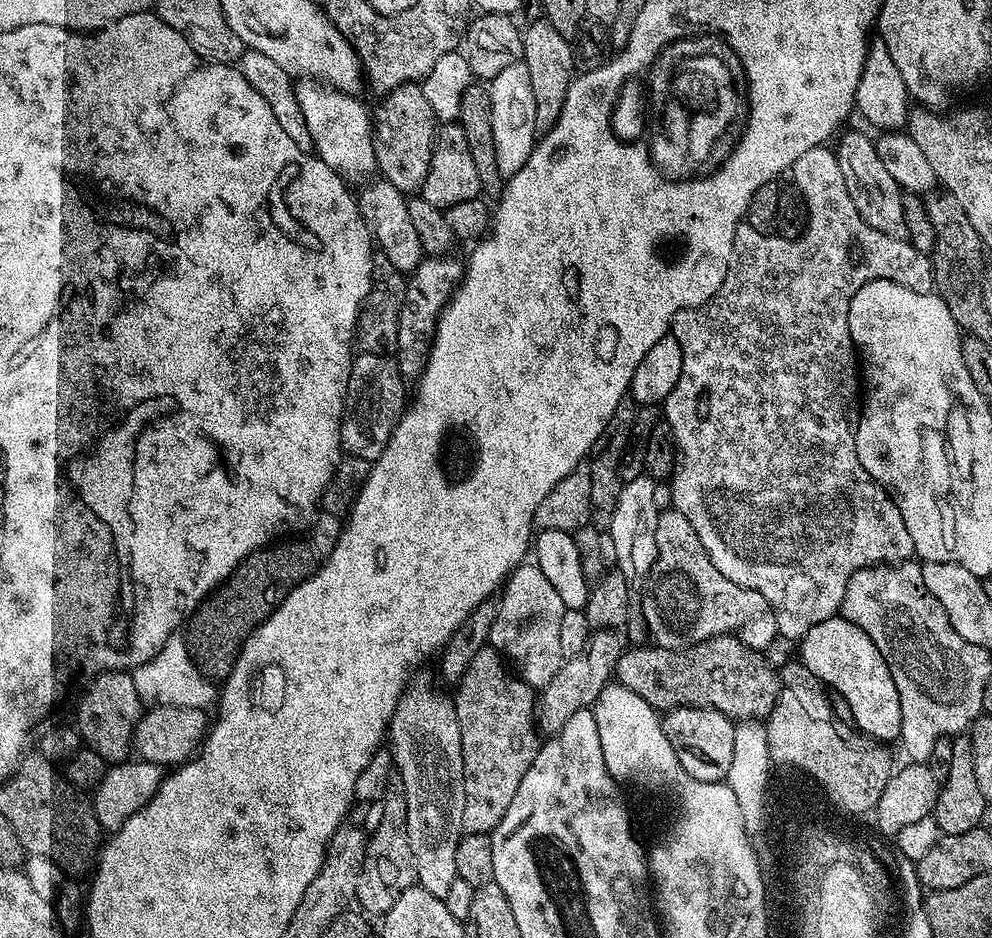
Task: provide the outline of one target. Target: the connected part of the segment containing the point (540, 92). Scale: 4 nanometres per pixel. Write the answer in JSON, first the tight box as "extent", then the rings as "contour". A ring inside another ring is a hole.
{"extent":[522,18,577,133],"contour":[[[537,18],[527,29],[523,29],[524,55],[522,63],[530,70],[530,87],[534,90],[534,122],[537,133],[548,132],[558,122],[558,114],[562,114],[562,106],[566,102],[566,94],[570,90],[577,71],[576,58],[572,55],[573,41],[569,37],[558,34],[548,21]]]}

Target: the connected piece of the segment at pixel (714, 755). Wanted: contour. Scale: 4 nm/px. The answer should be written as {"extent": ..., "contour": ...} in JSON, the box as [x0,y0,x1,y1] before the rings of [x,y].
{"extent":[662,708,736,782],"contour":[[[673,708],[663,713],[662,723],[686,774],[702,782],[720,782],[727,777],[736,733],[736,724],[729,716],[713,708]]]}

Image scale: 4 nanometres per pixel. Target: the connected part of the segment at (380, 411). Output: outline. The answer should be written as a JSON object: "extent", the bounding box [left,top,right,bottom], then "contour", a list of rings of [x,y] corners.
{"extent":[340,352,406,462],"contour":[[[361,352],[353,359],[348,393],[344,399],[344,419],[340,421],[340,447],[347,455],[357,456],[371,462],[380,457],[382,450],[386,450],[386,442],[394,430],[396,421],[400,419],[401,412],[406,407],[404,387],[406,387],[406,381],[400,375],[400,365],[391,355],[379,356],[378,354]]]}

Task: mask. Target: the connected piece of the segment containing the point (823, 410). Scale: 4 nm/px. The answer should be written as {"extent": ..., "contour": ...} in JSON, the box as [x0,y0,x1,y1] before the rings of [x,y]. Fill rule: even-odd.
{"extent":[662,146,933,642],"contour":[[[821,146],[821,147],[819,147],[819,148],[815,148],[815,149],[814,149],[814,150],[806,150],[806,154],[802,154],[802,158],[798,158],[798,162],[794,162],[794,163],[793,163],[793,164],[792,164],[792,167],[791,167],[791,169],[790,169],[790,176],[793,176],[793,178],[794,178],[794,179],[796,179],[796,180],[793,180],[793,181],[794,181],[794,187],[796,187],[796,188],[797,188],[797,190],[799,190],[799,191],[800,191],[800,192],[801,192],[801,193],[802,193],[802,194],[803,194],[803,196],[804,196],[804,201],[805,201],[805,202],[806,202],[806,206],[807,206],[807,207],[808,207],[808,228],[807,228],[807,230],[805,230],[805,232],[803,232],[803,234],[801,234],[801,235],[800,235],[800,237],[798,237],[798,239],[796,239],[796,240],[783,240],[783,239],[782,239],[782,237],[781,237],[781,236],[778,236],[778,235],[775,235],[775,234],[773,234],[773,235],[770,235],[770,236],[767,236],[767,235],[766,235],[766,234],[758,234],[758,230],[754,230],[754,229],[753,229],[753,228],[752,228],[752,227],[750,227],[750,226],[749,226],[749,224],[748,224],[748,223],[746,223],[746,222],[741,222],[741,223],[740,223],[740,225],[739,225],[739,226],[738,226],[738,230],[734,230],[734,250],[730,250],[730,266],[729,266],[729,267],[728,267],[728,269],[727,269],[727,270],[726,270],[726,278],[725,278],[725,279],[724,279],[724,281],[723,281],[723,282],[722,282],[722,286],[721,286],[721,287],[720,287],[720,289],[719,289],[719,290],[718,290],[718,291],[717,291],[717,292],[716,292],[716,293],[715,293],[715,294],[714,294],[714,295],[713,295],[713,296],[712,296],[712,297],[711,297],[711,298],[710,298],[710,299],[708,299],[708,301],[706,301],[706,303],[705,303],[705,304],[699,304],[699,306],[697,306],[697,308],[687,308],[687,309],[686,309],[686,310],[682,310],[682,311],[681,311],[681,312],[679,312],[679,313],[678,313],[678,314],[674,314],[674,318],[673,318],[673,319],[672,319],[672,326],[671,326],[671,329],[670,329],[670,335],[671,335],[671,336],[672,336],[672,337],[674,337],[674,339],[675,339],[675,340],[677,340],[677,341],[678,341],[678,342],[679,342],[679,344],[680,344],[680,345],[681,345],[681,346],[682,346],[682,354],[683,354],[683,355],[684,355],[684,361],[683,361],[683,362],[682,362],[682,374],[681,374],[681,375],[680,375],[680,377],[679,377],[679,378],[678,378],[678,386],[674,386],[674,390],[670,390],[670,394],[669,394],[669,395],[668,395],[668,396],[667,396],[667,397],[666,397],[666,399],[665,399],[665,400],[664,400],[664,402],[663,402],[663,405],[662,405],[662,416],[663,416],[663,419],[664,419],[664,420],[665,420],[665,421],[666,421],[666,423],[667,423],[667,425],[668,425],[668,430],[669,430],[669,432],[671,432],[671,434],[672,434],[672,438],[673,438],[673,441],[674,441],[674,444],[675,444],[675,447],[676,447],[676,448],[677,448],[677,449],[678,449],[678,452],[679,452],[679,456],[678,456],[678,459],[677,459],[677,461],[676,461],[676,463],[675,463],[675,465],[674,465],[674,471],[673,471],[673,472],[672,472],[672,473],[671,473],[671,476],[670,476],[670,481],[671,481],[671,480],[672,480],[672,504],[671,504],[671,507],[672,507],[672,508],[673,508],[673,509],[675,509],[675,511],[677,511],[677,512],[680,512],[680,513],[681,513],[681,514],[682,514],[682,518],[686,518],[686,522],[690,522],[690,526],[694,526],[694,534],[698,534],[698,538],[699,538],[699,539],[700,539],[700,541],[701,541],[701,542],[702,542],[702,546],[703,546],[703,547],[704,547],[704,549],[705,549],[705,550],[706,550],[706,554],[710,554],[710,562],[714,562],[714,566],[715,566],[715,567],[716,567],[716,569],[717,569],[717,570],[718,570],[718,574],[722,574],[722,575],[723,575],[723,576],[724,576],[724,577],[725,577],[725,578],[727,578],[727,579],[728,579],[728,580],[729,580],[729,581],[730,581],[730,582],[734,582],[734,583],[735,583],[735,584],[737,584],[737,585],[738,585],[738,586],[742,586],[742,587],[743,587],[743,588],[749,588],[749,589],[750,589],[750,590],[752,590],[752,591],[754,591],[754,592],[757,592],[757,593],[758,593],[758,594],[762,594],[762,598],[766,598],[766,602],[767,602],[767,603],[768,603],[768,604],[769,604],[769,605],[770,605],[770,607],[771,607],[771,608],[772,608],[772,617],[774,617],[774,619],[776,619],[776,630],[777,630],[777,633],[779,633],[779,635],[780,635],[780,636],[781,636],[781,637],[783,637],[783,636],[785,636],[785,638],[786,638],[786,639],[788,639],[788,640],[792,640],[792,642],[799,642],[799,641],[800,641],[800,640],[801,640],[801,639],[802,639],[802,638],[803,638],[803,637],[804,637],[804,636],[805,636],[805,634],[806,634],[806,633],[807,633],[807,632],[808,632],[808,631],[809,631],[809,630],[810,630],[810,626],[818,626],[818,622],[826,622],[826,621],[827,621],[827,620],[828,620],[828,619],[829,619],[829,618],[831,618],[831,617],[832,617],[832,616],[835,616],[835,615],[837,615],[837,613],[839,613],[839,610],[840,610],[840,603],[841,603],[841,602],[842,602],[842,598],[843,598],[843,597],[844,597],[844,595],[845,595],[845,594],[846,594],[846,586],[847,586],[847,585],[848,585],[848,580],[849,580],[849,579],[850,579],[850,578],[851,578],[851,576],[853,576],[853,575],[854,575],[854,573],[856,573],[856,572],[857,572],[857,571],[858,571],[858,570],[862,570],[862,569],[863,569],[863,568],[874,568],[874,567],[877,567],[877,566],[891,566],[891,565],[893,565],[893,564],[902,564],[902,563],[905,563],[905,562],[908,562],[908,561],[911,561],[911,560],[912,560],[912,559],[913,559],[913,556],[914,556],[914,542],[910,542],[910,534],[909,534],[909,532],[907,532],[907,531],[906,531],[906,522],[902,522],[902,514],[901,514],[901,513],[900,513],[900,506],[899,506],[899,505],[898,505],[898,504],[896,504],[896,503],[894,503],[894,501],[893,501],[893,500],[892,500],[892,497],[891,497],[891,496],[889,496],[889,495],[888,495],[888,493],[887,493],[887,492],[885,492],[885,491],[883,491],[883,490],[882,490],[882,489],[881,489],[881,487],[880,487],[880,485],[878,485],[878,484],[876,484],[876,483],[875,483],[875,482],[873,482],[873,481],[872,481],[872,479],[871,479],[871,478],[870,478],[870,474],[866,474],[866,470],[862,470],[862,462],[858,462],[858,454],[857,454],[857,453],[856,453],[856,429],[855,429],[855,427],[854,427],[854,424],[853,424],[853,421],[852,421],[852,420],[851,420],[851,419],[850,419],[850,420],[849,420],[849,421],[848,421],[848,415],[850,415],[850,414],[851,414],[851,412],[852,412],[852,407],[854,407],[854,408],[853,408],[853,412],[854,412],[854,409],[855,409],[855,408],[856,408],[856,407],[857,407],[857,404],[858,404],[858,397],[859,397],[859,396],[860,396],[860,395],[861,395],[861,392],[862,392],[862,380],[861,380],[861,377],[860,377],[860,376],[859,376],[859,375],[858,375],[858,368],[857,368],[857,372],[856,372],[856,364],[855,364],[855,362],[854,362],[854,361],[852,361],[852,356],[853,356],[853,357],[854,357],[854,345],[853,345],[853,343],[852,343],[852,339],[851,339],[851,338],[850,338],[850,326],[849,326],[849,325],[848,325],[848,315],[849,315],[849,314],[850,314],[850,302],[851,302],[851,301],[852,301],[852,299],[853,299],[853,298],[854,298],[854,294],[855,294],[855,293],[856,293],[856,291],[858,291],[858,290],[859,290],[859,289],[860,289],[860,288],[861,288],[861,287],[862,287],[862,286],[866,286],[866,282],[870,282],[870,281],[871,281],[871,280],[889,280],[889,281],[890,281],[890,282],[898,282],[898,283],[899,283],[899,284],[901,284],[901,285],[902,285],[902,286],[906,286],[906,287],[907,287],[907,288],[909,288],[909,289],[910,289],[910,290],[914,290],[914,291],[915,291],[915,292],[930,292],[930,291],[933,291],[933,287],[932,287],[932,258],[931,258],[931,255],[929,255],[929,253],[927,253],[927,252],[919,252],[919,251],[918,251],[918,250],[914,250],[914,246],[913,246],[913,245],[912,245],[912,244],[910,244],[910,243],[908,243],[908,241],[907,241],[907,239],[904,239],[904,238],[901,238],[901,237],[899,237],[899,236],[887,236],[887,234],[885,234],[885,233],[880,233],[880,232],[879,232],[879,231],[878,231],[878,230],[876,230],[876,229],[872,229],[872,228],[871,228],[871,226],[870,226],[870,225],[867,225],[867,224],[866,224],[866,222],[864,222],[864,221],[863,221],[863,220],[862,220],[862,218],[860,218],[860,217],[859,217],[859,214],[858,214],[858,211],[857,211],[857,210],[856,210],[856,209],[855,209],[855,208],[854,208],[854,203],[853,203],[853,202],[852,202],[852,201],[851,201],[851,200],[850,200],[850,195],[849,195],[849,191],[847,191],[847,190],[846,190],[846,185],[845,185],[845,179],[844,179],[844,178],[842,178],[842,171],[841,171],[841,167],[840,167],[840,166],[839,166],[839,162],[838,162],[838,158],[837,158],[837,157],[836,157],[836,153],[835,153],[835,151],[833,151],[833,149],[832,149],[832,148],[831,148],[831,147],[828,147],[828,146]]]}

